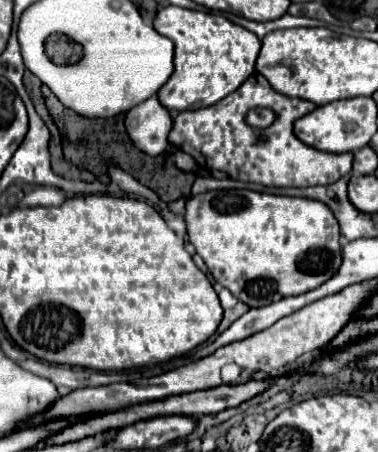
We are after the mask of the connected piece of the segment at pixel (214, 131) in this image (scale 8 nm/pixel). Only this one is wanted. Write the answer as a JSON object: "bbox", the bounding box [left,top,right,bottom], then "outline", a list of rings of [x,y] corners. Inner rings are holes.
{"bbox":[169,72,353,188],"outline":[[[253,72],[241,88],[225,96],[219,104],[181,112],[173,122],[169,142],[181,148],[183,152],[187,152],[189,156],[193,156],[201,168],[223,170],[233,180],[257,182],[265,186],[297,186],[297,188],[317,186],[317,184],[327,186],[351,172],[353,154],[319,152],[299,142],[299,138],[293,132],[293,122],[315,108],[317,106],[311,104],[309,100],[289,98],[289,96],[281,96],[279,92],[273,92],[271,84],[267,84],[267,80],[259,72]],[[257,106],[271,108],[273,112],[277,112],[277,120],[273,122],[273,126],[269,126],[263,132],[257,132],[255,128],[245,124],[245,116],[247,116],[245,108],[257,108]],[[261,136],[263,142],[257,144],[257,138]]]}

